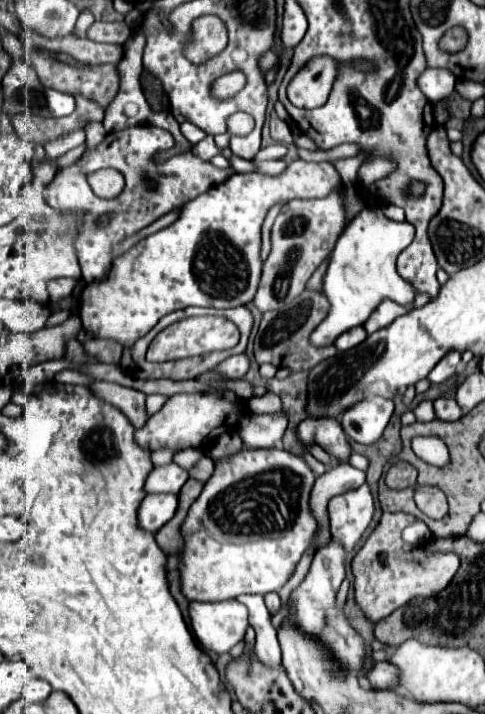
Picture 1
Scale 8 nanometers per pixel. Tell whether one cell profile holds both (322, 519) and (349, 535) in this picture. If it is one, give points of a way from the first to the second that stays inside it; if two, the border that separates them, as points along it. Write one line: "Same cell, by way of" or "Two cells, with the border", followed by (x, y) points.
Two cells, with the border (329, 527), (328, 502), (335, 495), (358, 489), (367, 482)

